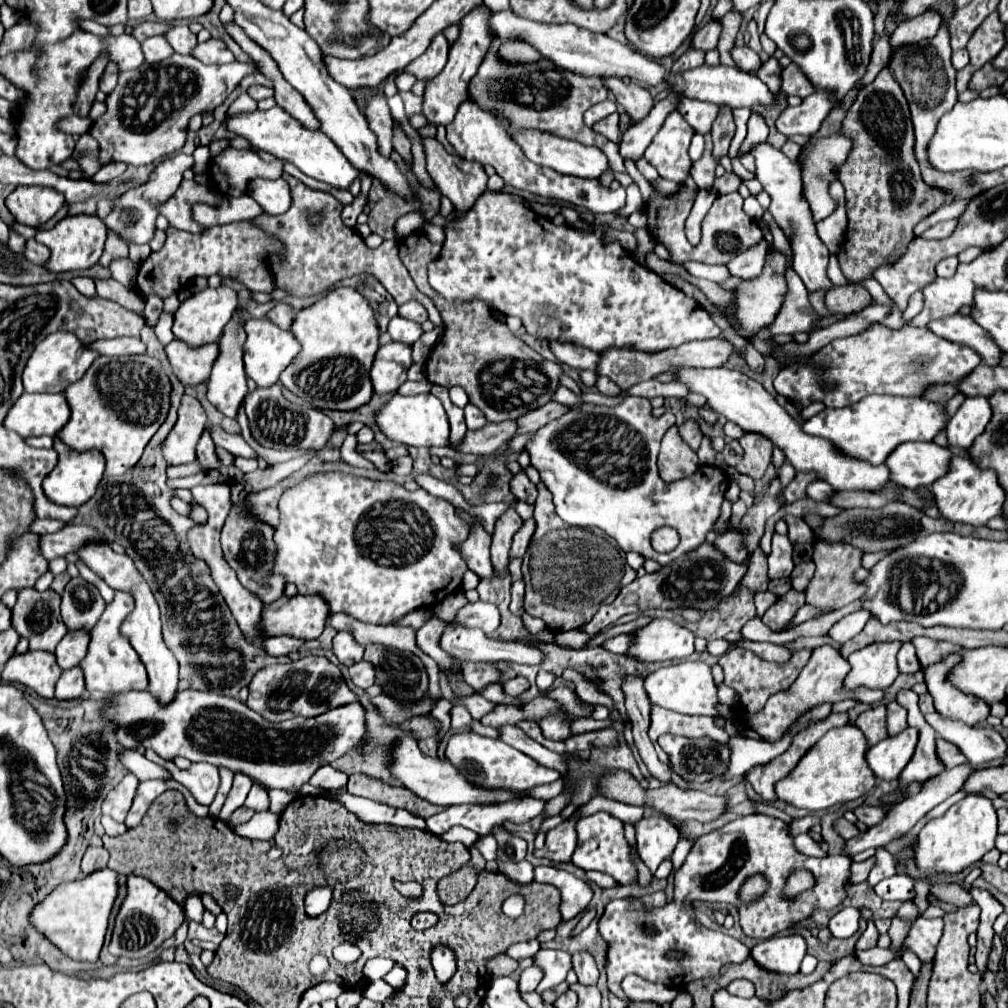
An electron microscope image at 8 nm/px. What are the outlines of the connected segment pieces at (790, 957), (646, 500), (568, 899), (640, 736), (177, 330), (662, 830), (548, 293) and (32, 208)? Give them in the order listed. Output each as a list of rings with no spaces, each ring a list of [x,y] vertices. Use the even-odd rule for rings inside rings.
[[[800,934],[774,936],[752,948],[752,960],[760,968],[778,974],[796,974],[800,970],[804,954],[806,942]]]
[[[626,396],[624,402],[618,406],[580,404],[534,432],[534,436],[524,446],[524,452],[530,454],[530,466],[540,472],[542,482],[554,496],[556,514],[566,524],[580,528],[596,526],[612,536],[624,552],[638,552],[640,556],[666,566],[668,562],[694,550],[706,540],[706,534],[720,518],[720,506],[728,488],[726,472],[714,466],[700,466],[694,476],[682,478],[678,482],[666,484],[660,480],[660,476],[656,474],[656,456],[664,432],[674,426],[674,422],[676,418],[672,412],[666,412],[660,418],[652,416],[650,400],[636,396]],[[660,526],[672,526],[680,534],[680,544],[668,554],[660,554],[650,546],[650,534]]]
[[[538,866],[534,872],[538,884],[552,884],[560,890],[559,910],[564,922],[586,910],[588,902],[592,900],[592,890],[588,888],[588,884],[568,874],[566,870],[558,870],[552,866]]]
[[[630,676],[624,680],[622,690],[626,694],[626,710],[630,716],[632,732],[634,732],[634,744],[640,752],[640,758],[644,760],[648,772],[660,780],[670,782],[670,770],[664,762],[658,760],[654,744],[648,738],[648,726],[650,726],[650,702],[644,690],[644,680],[638,676]]]
[[[218,286],[218,288],[206,288],[202,292],[192,294],[190,298],[186,298],[180,308],[174,314],[174,326],[172,332],[178,340],[190,344],[190,346],[202,346],[202,344],[210,344],[210,342],[218,342],[224,326],[230,322],[232,312],[238,308],[240,298],[238,294],[228,288],[228,286]]]
[[[650,814],[636,824],[636,850],[642,862],[656,872],[662,860],[666,860],[680,839],[678,830],[662,814]]]
[[[486,190],[474,204],[474,208],[466,214],[464,220],[448,220],[446,224],[446,242],[442,246],[442,254],[438,260],[434,260],[430,266],[428,266],[428,280],[430,280],[430,286],[444,298],[448,300],[472,300],[472,298],[480,298],[488,304],[494,304],[496,310],[500,310],[504,316],[518,316],[522,318],[522,324],[524,328],[538,336],[538,338],[544,338],[544,340],[564,340],[564,342],[574,342],[574,344],[580,344],[580,346],[586,346],[594,352],[602,352],[610,346],[616,346],[616,348],[622,348],[622,346],[634,346],[636,350],[642,350],[642,352],[660,352],[664,348],[672,348],[672,346],[680,346],[684,342],[690,342],[690,340],[708,340],[708,338],[718,338],[720,336],[720,328],[714,324],[714,320],[710,318],[710,314],[694,300],[694,298],[688,298],[682,290],[678,290],[676,286],[668,284],[666,280],[662,280],[662,276],[654,274],[652,270],[640,266],[618,242],[614,244],[604,244],[602,242],[602,234],[606,232],[606,226],[596,226],[596,232],[594,234],[582,234],[578,230],[574,230],[572,226],[556,226],[552,220],[548,218],[542,218],[538,214],[532,214],[532,210],[524,208],[520,198],[514,196],[514,194],[506,194],[506,192],[492,192],[492,190]]]
[[[20,186],[6,198],[6,206],[16,222],[26,226],[46,224],[62,204],[62,192],[48,186]]]

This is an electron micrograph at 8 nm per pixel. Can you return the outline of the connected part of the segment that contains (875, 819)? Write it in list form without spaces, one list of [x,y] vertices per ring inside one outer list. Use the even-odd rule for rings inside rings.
[[[862,804],[862,806],[854,808],[854,814],[866,826],[874,826],[874,824],[878,824],[886,816],[886,810],[880,808],[880,806],[866,806],[866,804]]]

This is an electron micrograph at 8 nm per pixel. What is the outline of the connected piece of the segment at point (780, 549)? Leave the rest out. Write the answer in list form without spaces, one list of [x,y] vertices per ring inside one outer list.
[[[774,534],[772,538],[772,552],[768,556],[768,576],[770,578],[786,578],[794,568],[792,560],[792,544],[788,536]]]

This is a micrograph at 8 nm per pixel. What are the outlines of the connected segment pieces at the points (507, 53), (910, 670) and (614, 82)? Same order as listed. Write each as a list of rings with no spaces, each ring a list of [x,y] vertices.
[[[500,42],[500,48],[498,48],[500,56],[510,60],[510,62],[534,62],[534,60],[540,60],[540,54],[528,46],[526,42]]]
[[[910,642],[902,644],[902,648],[898,652],[898,668],[900,668],[902,674],[914,674],[922,668],[920,662],[918,662],[918,656],[914,652],[914,646]]]
[[[606,78],[604,82],[608,90],[616,94],[616,102],[624,106],[632,124],[638,124],[642,118],[646,118],[646,114],[654,106],[654,98],[640,84],[624,84],[620,78]]]

